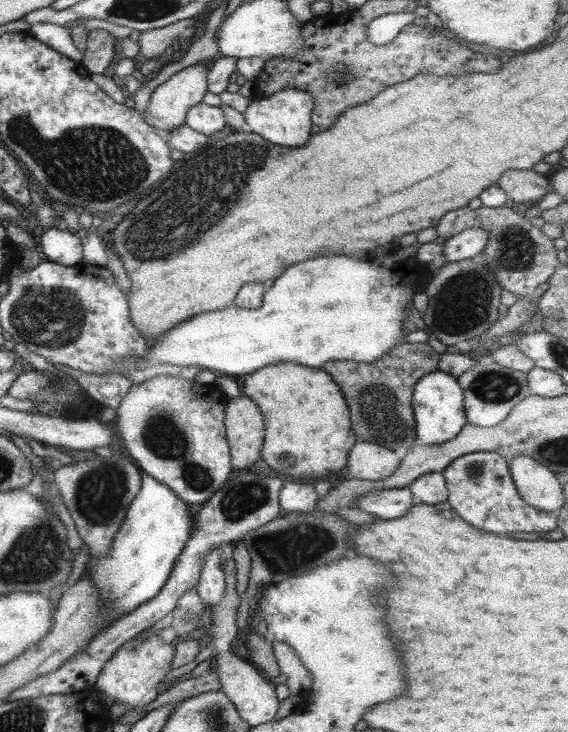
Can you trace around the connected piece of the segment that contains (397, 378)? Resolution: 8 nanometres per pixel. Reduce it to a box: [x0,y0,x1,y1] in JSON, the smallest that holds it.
[321,343,441,458]

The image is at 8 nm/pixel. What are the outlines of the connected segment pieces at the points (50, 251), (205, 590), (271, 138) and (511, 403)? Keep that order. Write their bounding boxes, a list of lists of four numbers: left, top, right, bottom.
[[40,226,83,266],[196,543,233,607],[243,89,314,148],[457,354,532,428]]

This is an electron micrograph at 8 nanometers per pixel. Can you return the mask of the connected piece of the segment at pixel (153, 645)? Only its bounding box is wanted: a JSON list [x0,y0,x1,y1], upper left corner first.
[95,631,174,709]

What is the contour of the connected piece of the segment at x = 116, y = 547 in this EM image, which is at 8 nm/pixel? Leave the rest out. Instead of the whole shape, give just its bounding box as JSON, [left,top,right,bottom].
[86,471,192,620]

